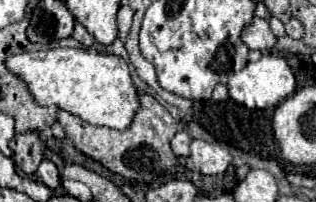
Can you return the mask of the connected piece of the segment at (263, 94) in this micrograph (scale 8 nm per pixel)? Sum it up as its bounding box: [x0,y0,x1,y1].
[227,54,295,110]

